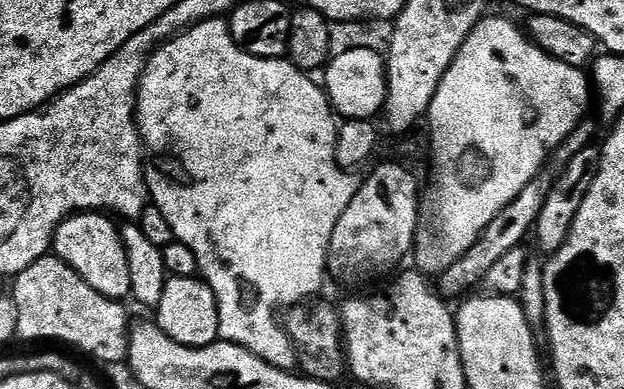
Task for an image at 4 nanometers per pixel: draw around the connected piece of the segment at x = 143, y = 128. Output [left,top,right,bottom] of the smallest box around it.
[136,18,360,371]

